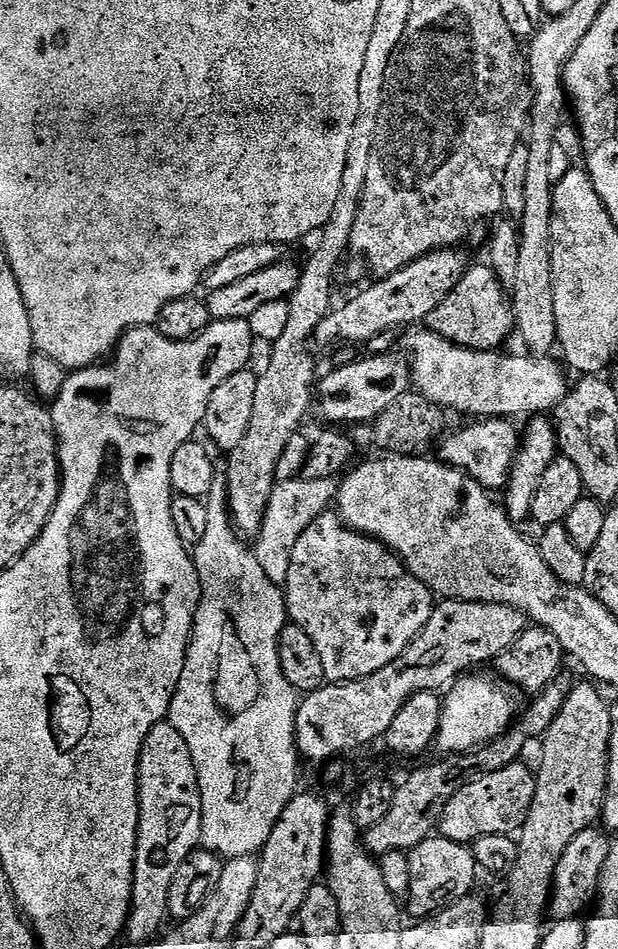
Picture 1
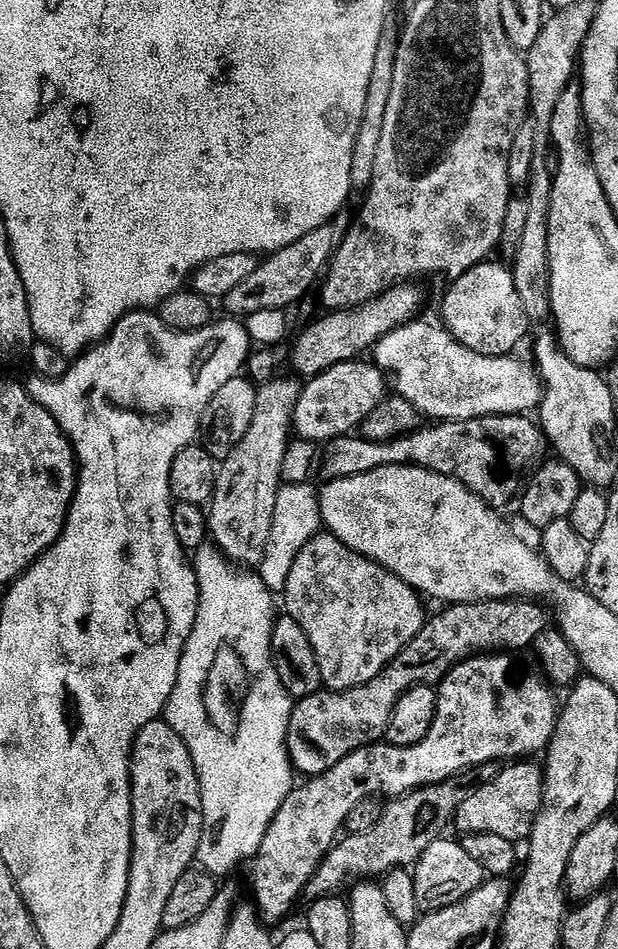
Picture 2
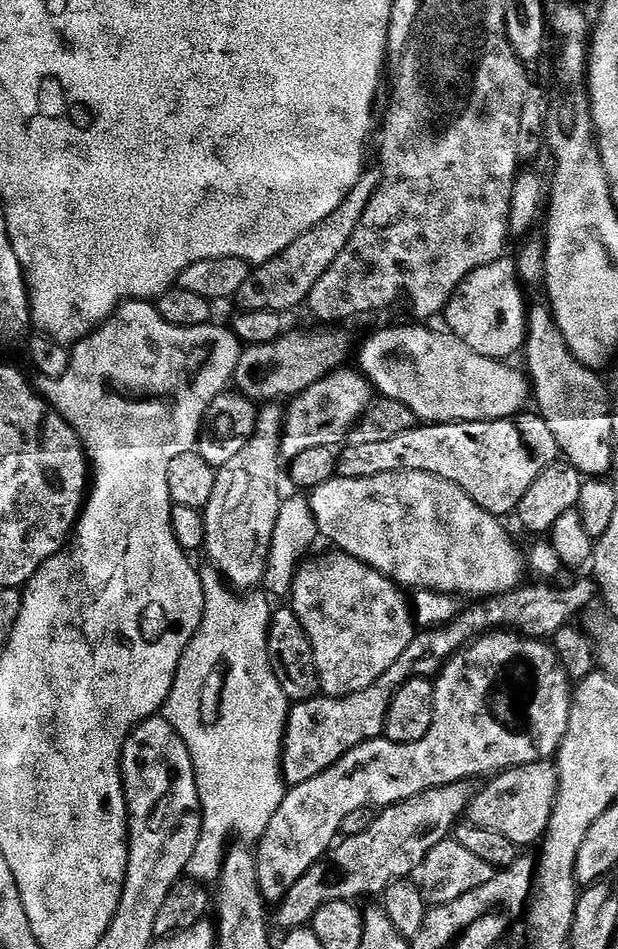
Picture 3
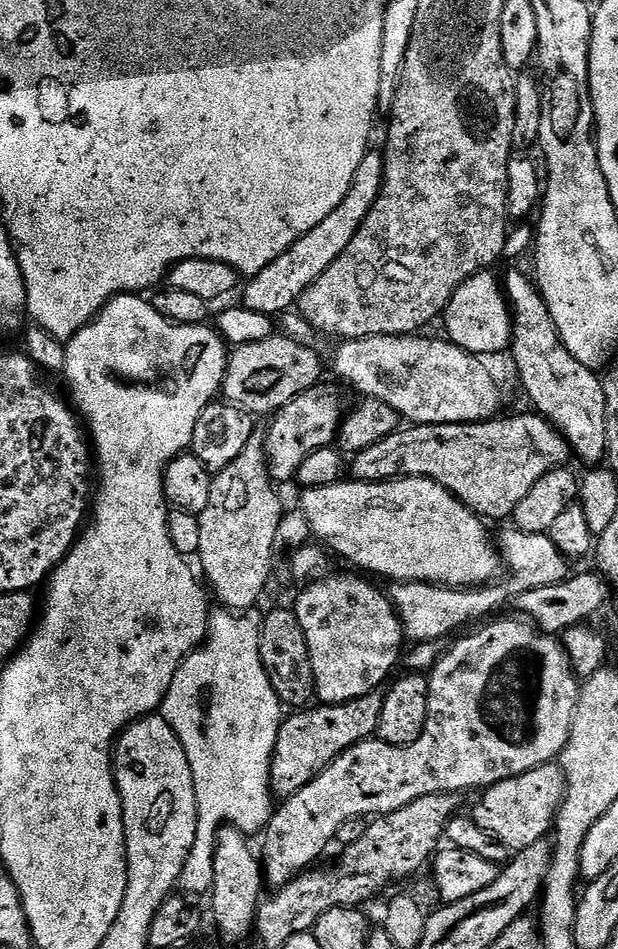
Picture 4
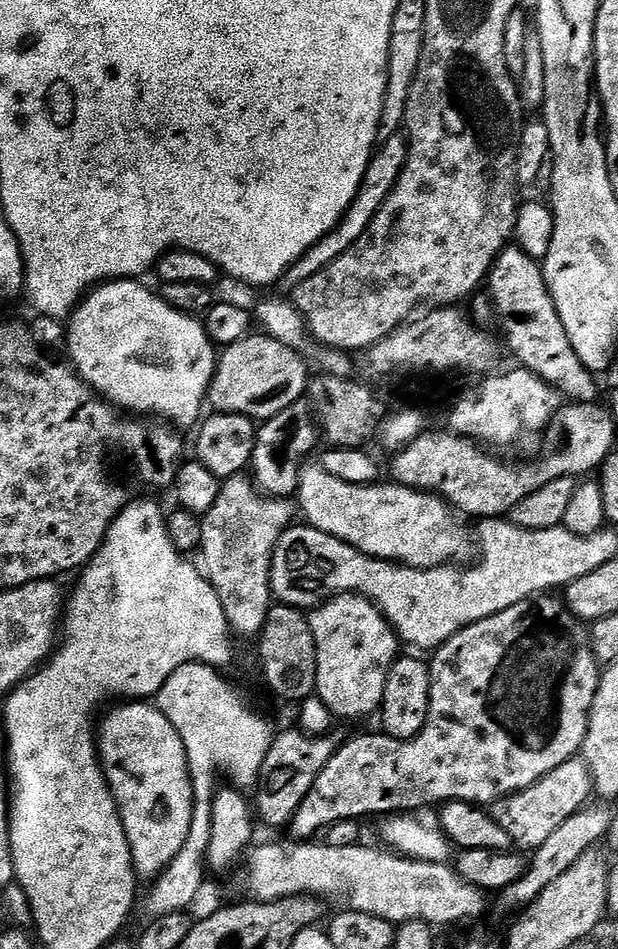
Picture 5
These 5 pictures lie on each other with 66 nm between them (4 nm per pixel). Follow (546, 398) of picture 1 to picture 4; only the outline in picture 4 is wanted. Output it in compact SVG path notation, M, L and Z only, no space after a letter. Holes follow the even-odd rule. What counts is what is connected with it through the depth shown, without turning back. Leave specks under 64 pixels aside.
M368 336L364 340L343 341L334 354L334 370L360 390L361 395L394 407L403 419L413 425L470 424L495 419L502 404L502 392L485 365L487 363L449 339L423 336Z

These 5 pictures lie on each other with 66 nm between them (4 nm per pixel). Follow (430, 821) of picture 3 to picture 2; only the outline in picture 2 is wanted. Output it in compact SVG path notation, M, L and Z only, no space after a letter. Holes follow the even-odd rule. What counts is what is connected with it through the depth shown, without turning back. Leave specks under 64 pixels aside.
M456 778L443 780L440 784L417 788L406 796L389 799L385 803L388 805L385 806L384 813L377 818L376 825L369 832L356 832L348 837L345 835L332 845L304 887L304 896L319 898L339 893L339 888L344 883L347 885L348 878L352 875L356 875L356 878L380 878L392 868L407 869L415 865L421 854L441 837L445 824L453 823L458 806L465 798L465 793L460 792L460 782Z

